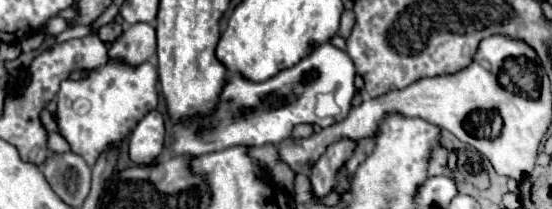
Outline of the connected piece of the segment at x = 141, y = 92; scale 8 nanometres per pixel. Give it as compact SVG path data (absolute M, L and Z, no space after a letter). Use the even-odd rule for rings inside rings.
M108 62L100 72L90 72L78 82L64 80L60 86L60 96L56 96L58 128L60 134L70 142L72 152L80 154L92 166L102 150L122 142L138 120L156 108L156 78L156 68L150 62L144 62L138 68Z

